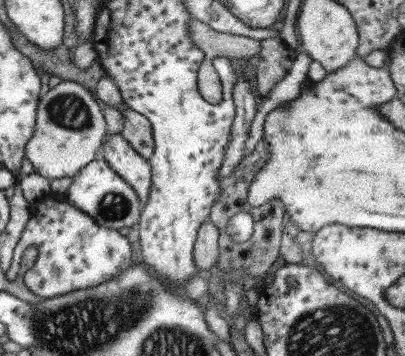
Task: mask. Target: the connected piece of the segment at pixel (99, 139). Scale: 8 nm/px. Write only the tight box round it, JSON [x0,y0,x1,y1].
[24,81,105,179]

